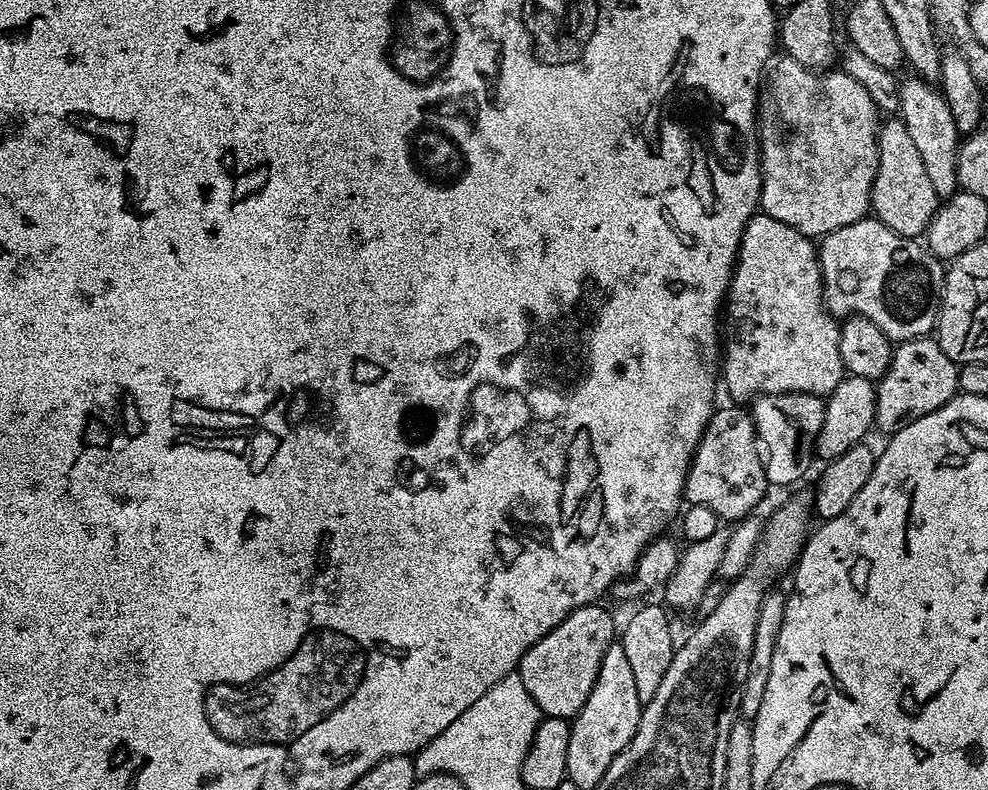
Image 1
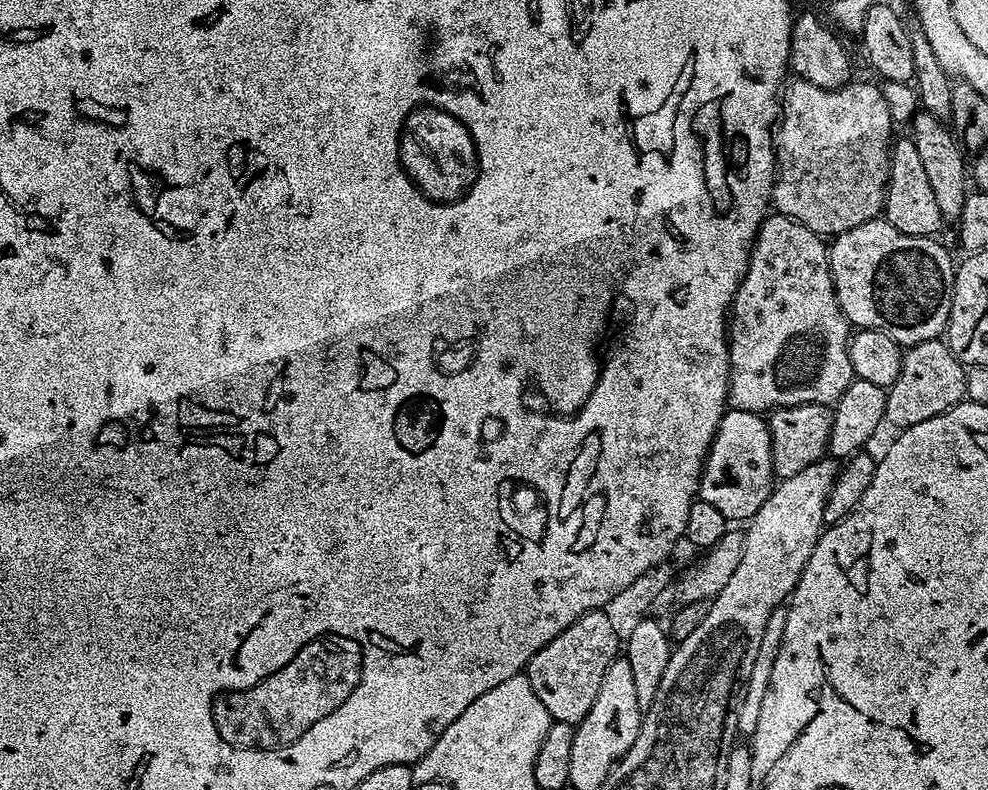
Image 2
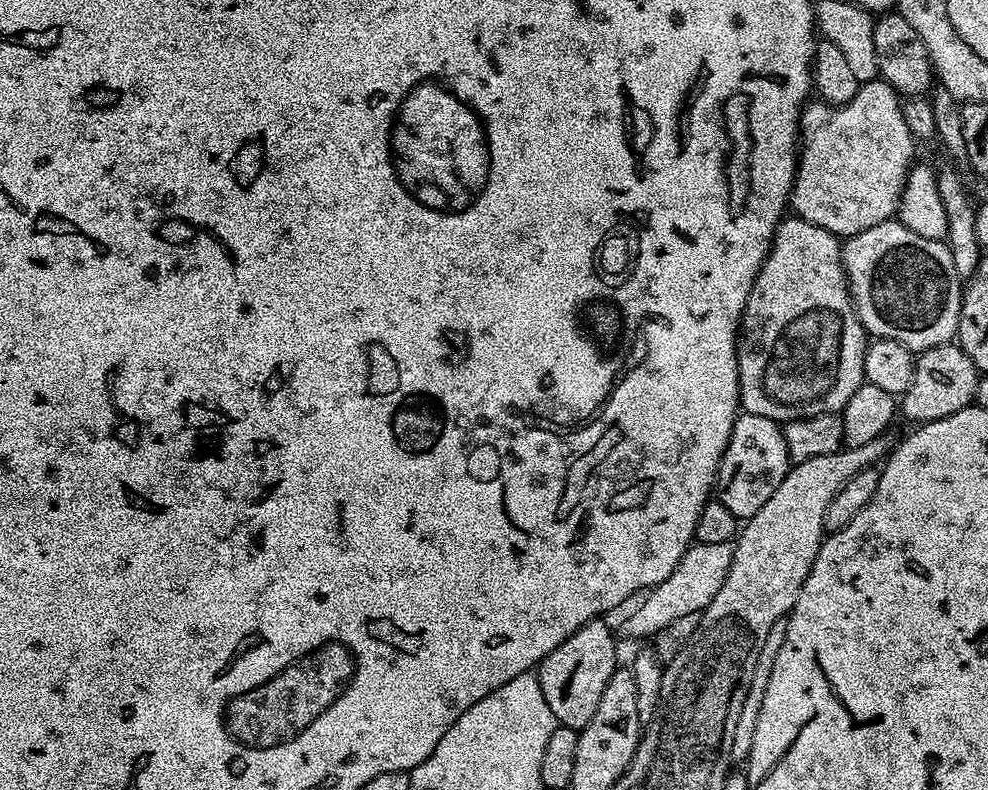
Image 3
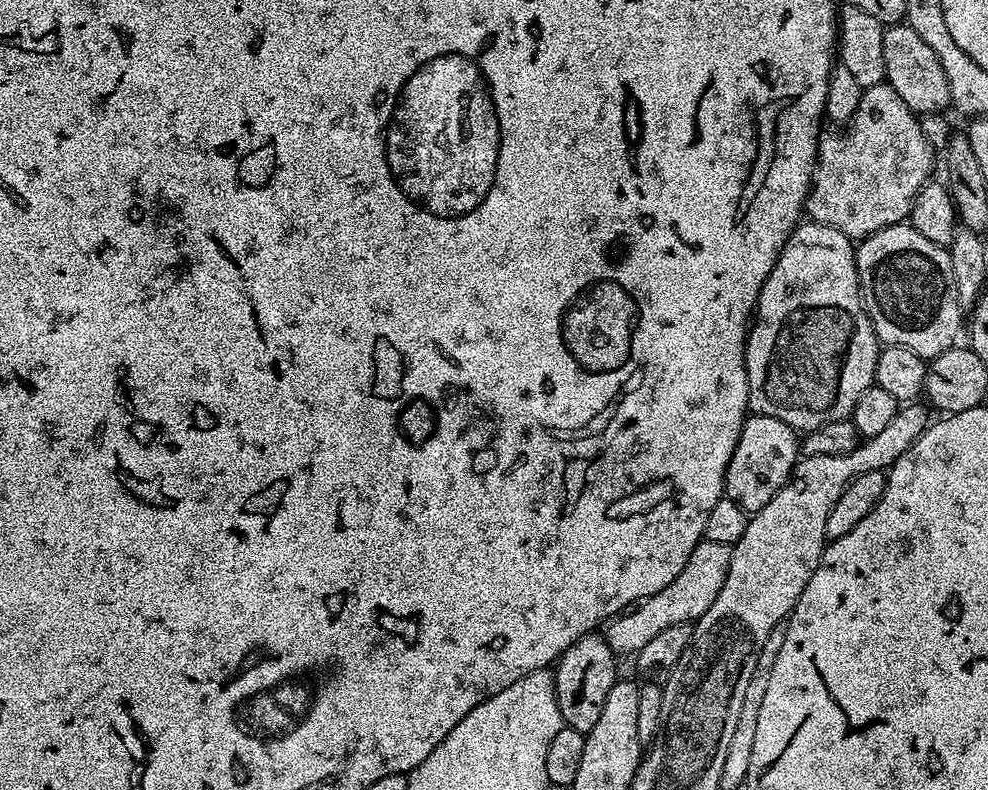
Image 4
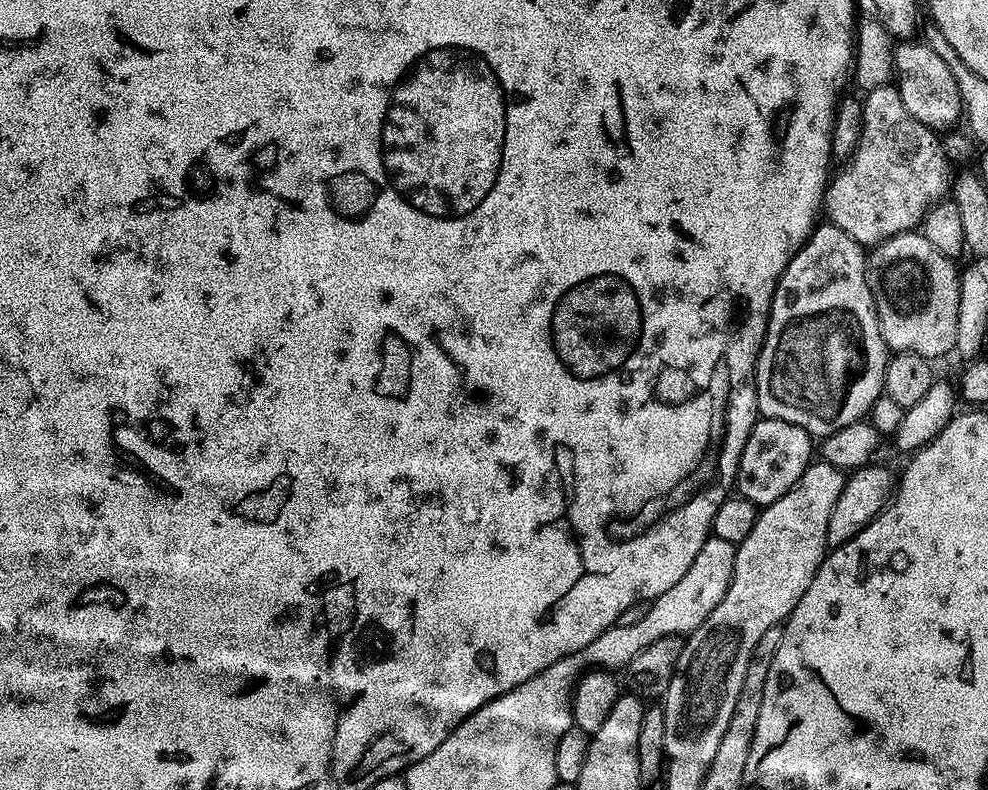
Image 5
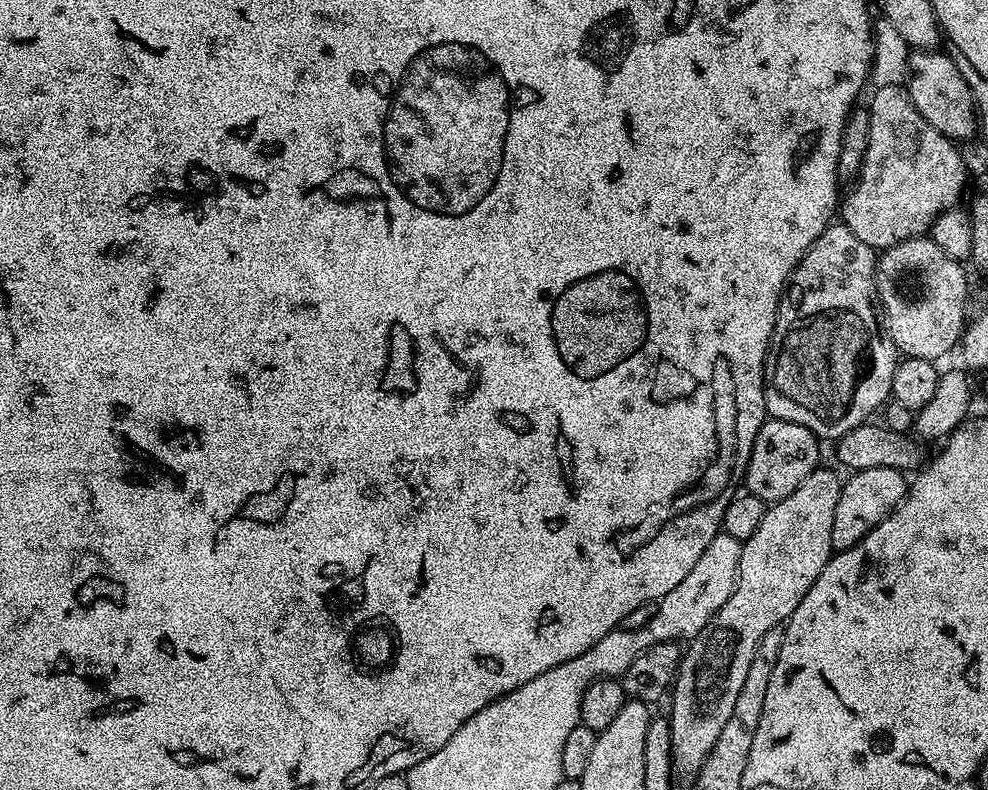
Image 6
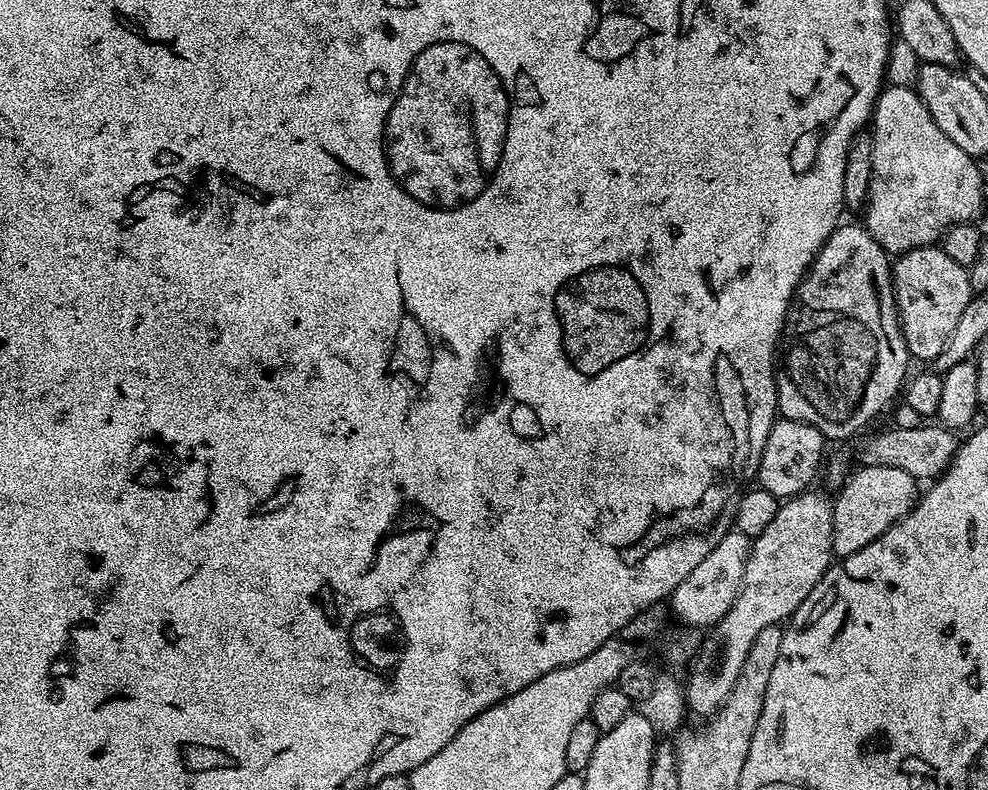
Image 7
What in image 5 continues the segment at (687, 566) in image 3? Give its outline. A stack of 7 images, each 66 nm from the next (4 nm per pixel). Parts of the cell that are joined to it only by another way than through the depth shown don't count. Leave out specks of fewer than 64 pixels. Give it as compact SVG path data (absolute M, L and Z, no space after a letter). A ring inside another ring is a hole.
M711 535L698 552L698 558L694 558L690 570L686 570L686 574L682 574L682 579L674 582L674 586L670 586L666 594L651 601L642 618L610 625L602 634L598 634L598 638L594 638L594 642L590 642L590 646L568 656L570 682L575 685L582 671L589 666L601 666L606 670L627 669L635 656L646 650L652 642L667 636L687 637L689 632L698 630L698 626L702 626L702 622L709 617L710 611L725 597L732 580L735 561L736 545Z

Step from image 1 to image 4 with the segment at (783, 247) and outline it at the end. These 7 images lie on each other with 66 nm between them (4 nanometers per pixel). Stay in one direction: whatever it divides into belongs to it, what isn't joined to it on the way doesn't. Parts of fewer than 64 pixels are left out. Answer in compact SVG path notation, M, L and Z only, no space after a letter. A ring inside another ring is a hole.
M797 224L758 294L748 340L744 343L749 409L778 418L804 434L830 422L849 419L854 406L858 406L858 398L873 387L881 347L860 297L853 237L834 230L834 226Z

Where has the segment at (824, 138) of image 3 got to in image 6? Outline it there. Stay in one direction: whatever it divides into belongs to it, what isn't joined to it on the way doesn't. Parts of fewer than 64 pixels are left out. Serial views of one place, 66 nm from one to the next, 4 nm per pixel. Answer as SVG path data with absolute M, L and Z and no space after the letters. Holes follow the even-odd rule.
M890 85L877 87L872 96L872 104L867 105L870 118L870 142L866 146L864 161L859 174L851 181L848 193L843 193L842 203L838 208L839 219L866 246L873 250L893 248L903 240L915 240L923 237L932 224L948 208L955 208L961 203L960 195L964 192L964 183L970 180L967 169L960 157L960 149L947 136L934 130L908 97L901 86Z

